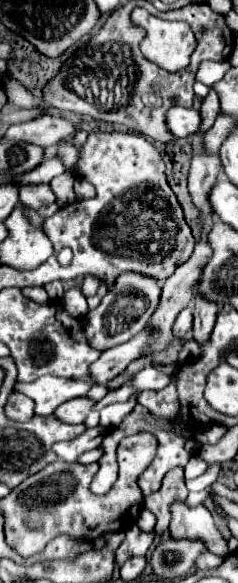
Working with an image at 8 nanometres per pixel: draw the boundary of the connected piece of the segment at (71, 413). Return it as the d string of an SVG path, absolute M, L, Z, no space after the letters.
M77 398L77 400L69 400L65 404L61 404L61 408L57 408L55 416L59 420L63 420L65 424L83 424L89 410L93 408L93 400L89 398Z

